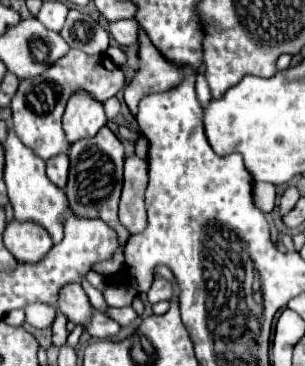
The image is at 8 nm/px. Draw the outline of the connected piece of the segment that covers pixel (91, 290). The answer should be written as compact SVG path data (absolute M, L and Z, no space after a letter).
M86 277L81 281L81 285L89 297L92 306L99 307L101 311L105 311L105 309L107 309L107 305L105 305L105 301L103 301L103 293L101 293L101 291L97 291L97 289L87 281Z

